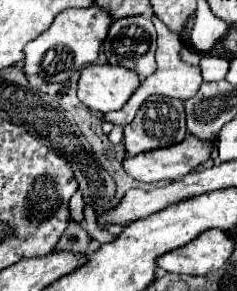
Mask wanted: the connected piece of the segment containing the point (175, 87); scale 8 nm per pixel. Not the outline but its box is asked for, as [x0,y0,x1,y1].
[103,17,203,127]

